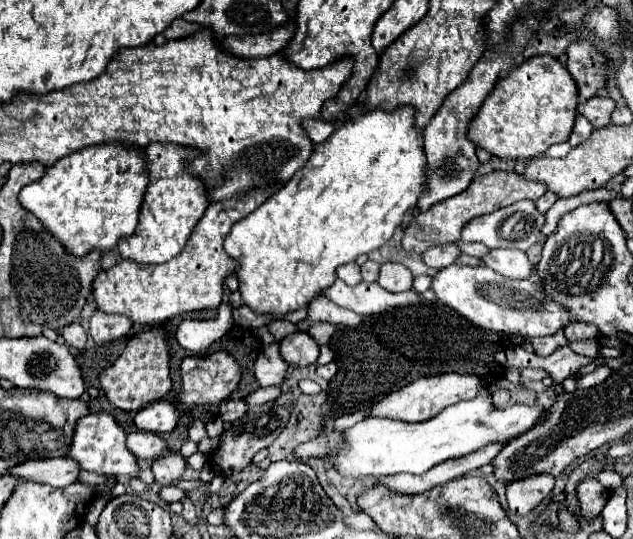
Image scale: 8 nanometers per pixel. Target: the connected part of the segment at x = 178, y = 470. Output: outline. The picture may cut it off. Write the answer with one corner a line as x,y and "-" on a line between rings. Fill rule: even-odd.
172,452
168,456
162,456
158,460
154,460
152,464
156,482
162,486
170,486
174,482
178,482
186,470
186,458
180,452

